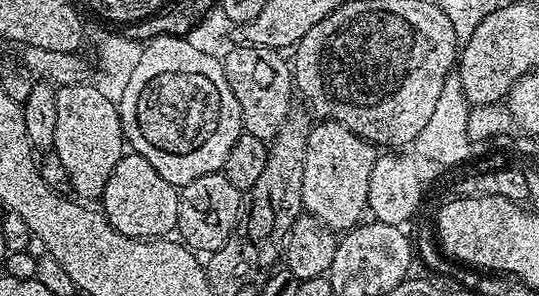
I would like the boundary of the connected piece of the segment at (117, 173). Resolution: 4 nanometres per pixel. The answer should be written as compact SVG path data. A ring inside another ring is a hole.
M129 150L115 162L115 170L111 170L111 178L107 178L107 186L103 190L99 204L109 225L119 234L127 234L136 240L155 240L165 238L176 229L179 202L178 189L147 158L138 152Z

